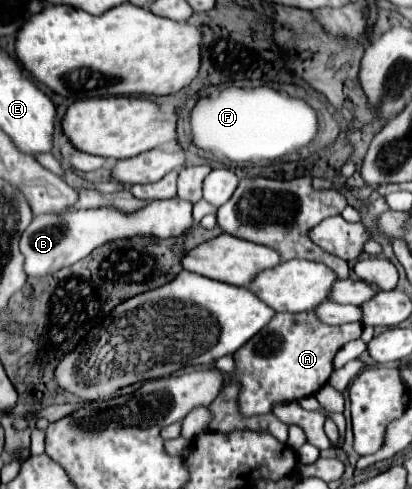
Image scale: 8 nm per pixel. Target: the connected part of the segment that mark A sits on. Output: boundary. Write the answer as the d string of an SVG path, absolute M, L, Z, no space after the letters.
M313 312L275 314L273 320L257 332L257 336L253 336L253 340L235 352L235 382L241 388L241 412L245 416L267 414L277 402L301 400L303 396L311 396L321 390L333 372L333 356L341 350L341 346L357 340L361 330L363 326L359 322L341 326L323 324Z

